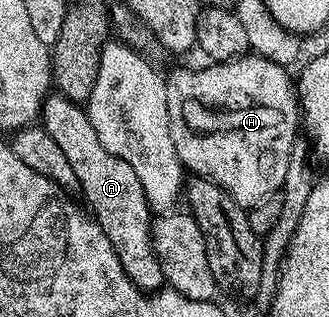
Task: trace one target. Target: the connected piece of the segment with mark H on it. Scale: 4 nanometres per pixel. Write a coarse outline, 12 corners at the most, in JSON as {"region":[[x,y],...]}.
{"region":[[253,52],[166,78],[191,175],[255,207],[300,134],[292,74]]}

